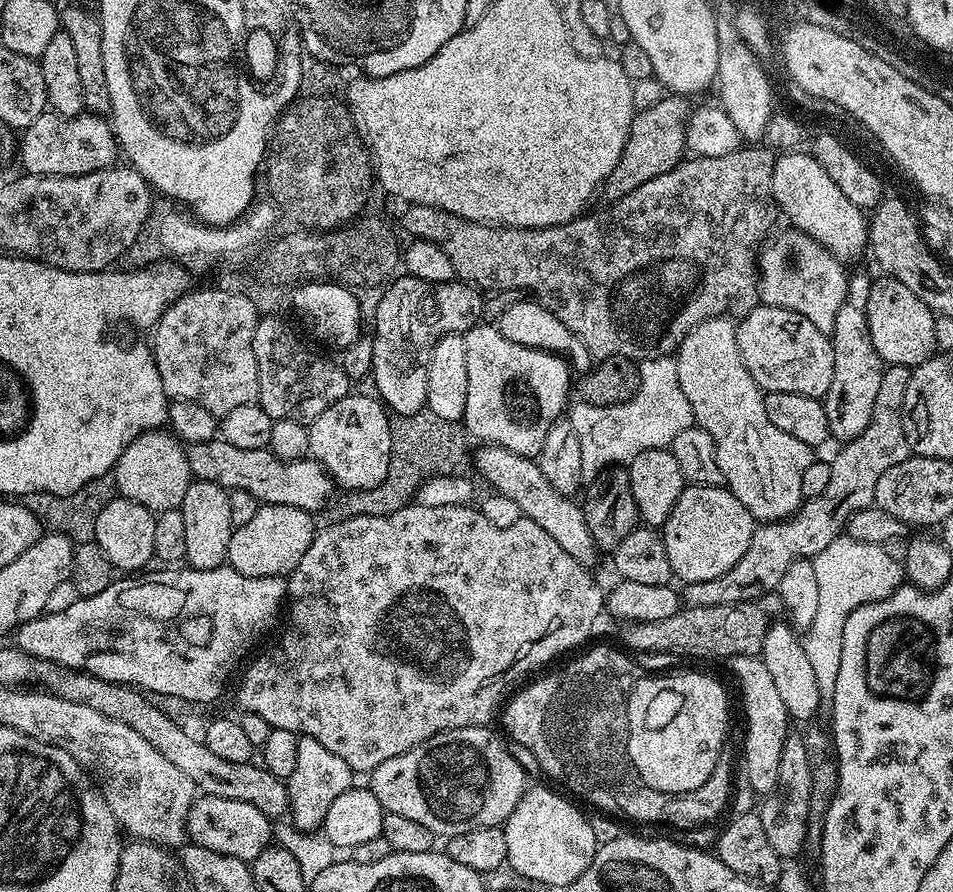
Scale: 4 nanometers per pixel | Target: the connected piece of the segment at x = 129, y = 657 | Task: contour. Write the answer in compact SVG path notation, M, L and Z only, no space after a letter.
M176 566L160 571L164 572L149 571L144 574L149 576L141 575L140 584L136 578L117 579L106 586L102 594L83 597L61 612L45 612L16 629L15 647L34 658L61 664L63 668L77 668L79 672L88 672L115 684L135 686L148 694L157 692L192 704L208 704L218 699L236 663L249 655L247 652L263 638L264 632L275 626L279 616L281 619L288 595L285 577L250 578L238 574L231 566L214 570Z

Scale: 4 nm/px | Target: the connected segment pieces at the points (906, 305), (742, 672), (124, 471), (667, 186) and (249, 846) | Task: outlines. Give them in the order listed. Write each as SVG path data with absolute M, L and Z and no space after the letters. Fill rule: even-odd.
M893 276L872 280L868 304L868 329L874 342L874 350L884 359L885 365L901 364L906 369L926 362L937 351L934 342L936 316L922 302L922 298L902 286Z
M759 655L731 657L732 672L740 683L740 696L744 699L744 712L748 715L748 733L744 736L744 776L748 784L759 794L774 790L778 782L778 762L782 758L782 746L790 735L790 717L782 698L770 679Z
M153 430L138 434L118 458L114 469L117 493L130 502L146 506L157 514L180 507L186 490L194 479L185 445L168 430Z
M741 146L730 154L722 154L722 158L705 156L684 158L666 174L658 174L658 178L650 178L650 182L642 182L638 190L630 190L630 194L626 194L622 199L611 201L604 206L608 208L602 209L601 212L596 212L593 216L581 214L570 222L555 224L552 228L506 228L495 224L479 224L473 220L458 218L458 214L450 214L446 210L421 204L401 207L398 224L401 229L404 227L409 232L409 237L439 244L446 252L446 257L450 258L450 263L456 271L457 281L470 284L477 290L497 288L500 292L520 291L522 292L520 294L533 292L531 295L564 322L585 343L586 350L597 361L611 356L624 356L627 360L637 362L656 362L661 358L671 357L680 347L680 343L692 333L692 329L697 328L702 322L725 314L732 318L742 318L757 307L760 298L758 249L773 227L771 226L772 212L774 213L772 171L776 158L777 153L767 146Z
M203 794L197 795L196 800L190 806L188 811L188 840L198 846L206 846L206 850L218 850L218 854L230 854L230 858L238 858L239 860L252 861L258 858L258 854L262 854L262 850L269 847L272 836L273 821L266 814L262 814L262 810L258 810L254 806L250 806L250 802L233 802L230 798L214 798L213 796L205 796Z

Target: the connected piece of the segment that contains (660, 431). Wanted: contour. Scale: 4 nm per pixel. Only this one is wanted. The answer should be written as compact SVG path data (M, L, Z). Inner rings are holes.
M665 359L663 364L664 368L656 368L660 366L641 367L640 384L637 386L635 394L621 404L594 406L593 404L576 402L571 405L570 423L572 429L576 431L578 442L582 446L582 474L585 481L593 480L609 466L627 465L635 456L646 450L668 448L674 442L674 438L678 438L678 434L682 434L682 430L693 427L694 421L690 402L686 402L686 394L682 394L675 359Z

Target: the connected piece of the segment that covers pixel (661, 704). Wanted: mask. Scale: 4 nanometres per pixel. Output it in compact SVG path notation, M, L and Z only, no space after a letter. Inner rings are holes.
M680 672L677 676L659 676L653 674L648 684L640 684L636 688L636 696L632 696L632 756L636 756L636 764L640 764L640 772L644 772L644 780L648 784L656 784L656 788L692 788L698 790L700 781L705 780L718 762L721 752L725 751L724 739L728 736L728 696L724 688L712 676L703 676L700 672Z

